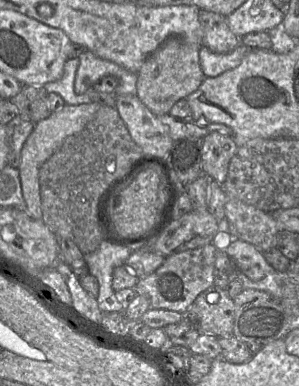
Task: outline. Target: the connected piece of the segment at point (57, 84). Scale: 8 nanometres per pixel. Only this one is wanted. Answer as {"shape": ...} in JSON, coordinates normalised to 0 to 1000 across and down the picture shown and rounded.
{"shape":[[[264,150],[227,153],[217,161],[207,199],[191,210],[154,215],[144,223],[157,241],[194,244],[224,272],[304,267],[311,225],[294,231],[281,244],[254,244],[247,238],[247,210],[264,168]]]}

